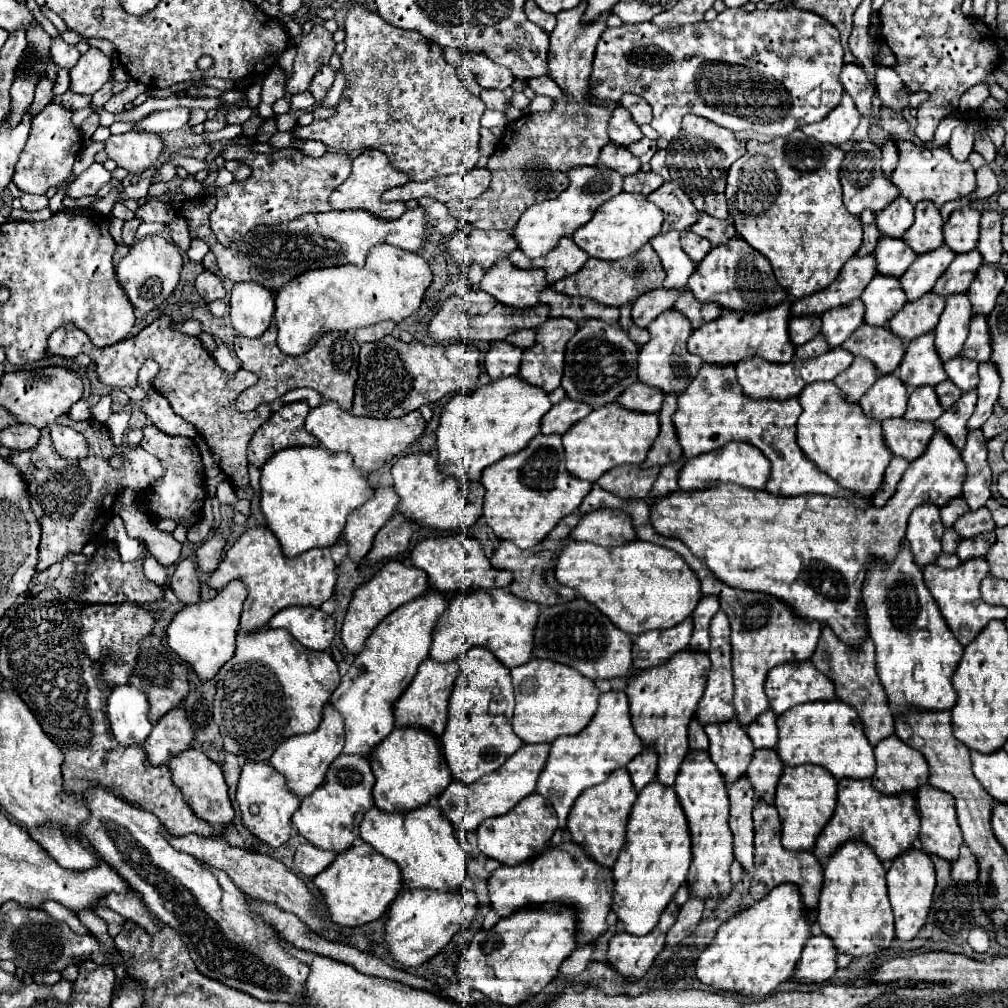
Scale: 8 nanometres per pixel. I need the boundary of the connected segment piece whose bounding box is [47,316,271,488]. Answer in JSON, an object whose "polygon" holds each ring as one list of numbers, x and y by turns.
{"polygon":[[169,316,155,318,137,336,121,340,119,346,105,346,105,348,93,346,85,332,73,328,73,324,65,324,49,336,47,346,49,346,49,354,71,356,71,358,85,352,97,364,99,380,107,386,117,386,117,388,137,386,137,372,143,366,143,362,147,358,157,360,161,372,153,380,155,390,169,400,175,414,179,414,183,420,187,420,197,428,197,432,205,438,207,446,211,448,215,462,227,474,231,484,235,488,247,488,249,486,247,442,253,436,253,432,269,420,271,408,257,408,249,414,243,414,235,408,235,398,245,388,253,386,257,382,257,376,247,370,239,370,237,374,229,374,221,370,211,358,211,354,201,346,199,338,175,332,171,330,171,324,173,320]]}

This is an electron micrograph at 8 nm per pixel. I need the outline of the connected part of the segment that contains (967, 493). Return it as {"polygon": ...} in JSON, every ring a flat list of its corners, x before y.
{"polygon":[[981,428,971,430,967,436,967,444,961,452,967,464,967,480,963,484,963,498,967,500,971,510,985,506,991,498,991,468,987,464,987,438]]}

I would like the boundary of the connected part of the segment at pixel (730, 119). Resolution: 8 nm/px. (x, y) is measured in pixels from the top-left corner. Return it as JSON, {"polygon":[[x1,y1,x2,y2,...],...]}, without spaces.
{"polygon":[[727,8,723,10,713,22,697,22,697,24,687,24,681,28,673,28,673,30,661,30,655,24,623,24,619,28,607,28,597,44,595,50,595,60,593,60,593,72,589,78,589,94,593,94,599,100,611,100,611,102,619,102,623,94,631,92,637,94,641,98,645,98,651,108,653,108,653,122,651,126,659,132,661,138,665,140,673,140,679,132,681,126,681,118,685,114,697,114,703,116,723,128,729,128,733,132,739,130,755,130,767,136,789,136,793,130,811,124,811,122,821,122,839,102,843,96,843,88,839,82,839,72,843,66,843,48,839,44,839,32,831,26,825,24,825,20,821,20,821,16,813,16,813,12,789,12,789,10,753,10,753,12,745,12,743,8]]}

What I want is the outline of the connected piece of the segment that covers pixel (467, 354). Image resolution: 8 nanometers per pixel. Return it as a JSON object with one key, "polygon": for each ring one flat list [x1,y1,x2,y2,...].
{"polygon":[[385,336,377,342,361,344,359,378,351,414,371,418,399,418,423,404,441,400,447,394,469,393,476,389,479,377,479,348,475,344,425,346,421,342,401,342]]}

